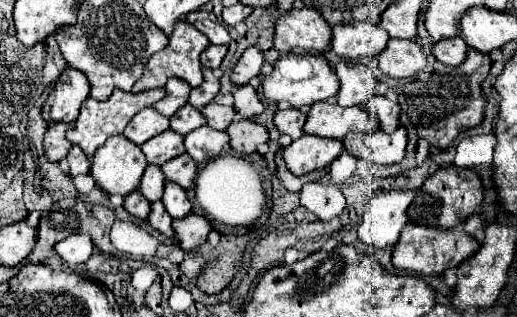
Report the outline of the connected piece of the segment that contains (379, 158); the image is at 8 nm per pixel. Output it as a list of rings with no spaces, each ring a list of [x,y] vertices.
[[[398,127],[392,135],[384,131],[374,133],[350,133],[342,139],[344,151],[356,155],[356,159],[372,161],[378,165],[394,165],[404,159],[406,153],[406,129]]]

